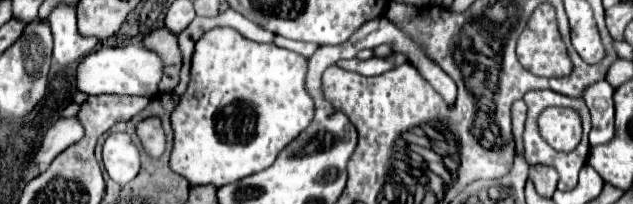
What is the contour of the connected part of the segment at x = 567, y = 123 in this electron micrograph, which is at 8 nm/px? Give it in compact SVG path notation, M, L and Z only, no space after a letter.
M544 110L544 114L538 118L538 126L546 142L562 152L574 150L582 136L582 122L574 110Z

